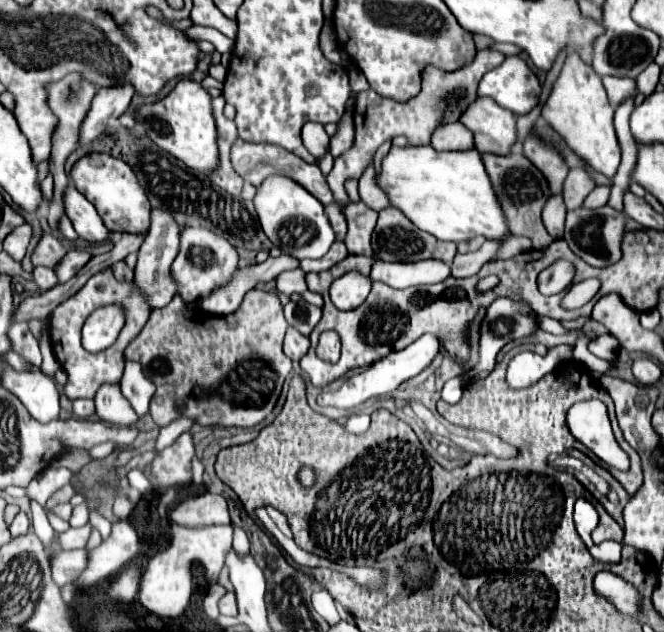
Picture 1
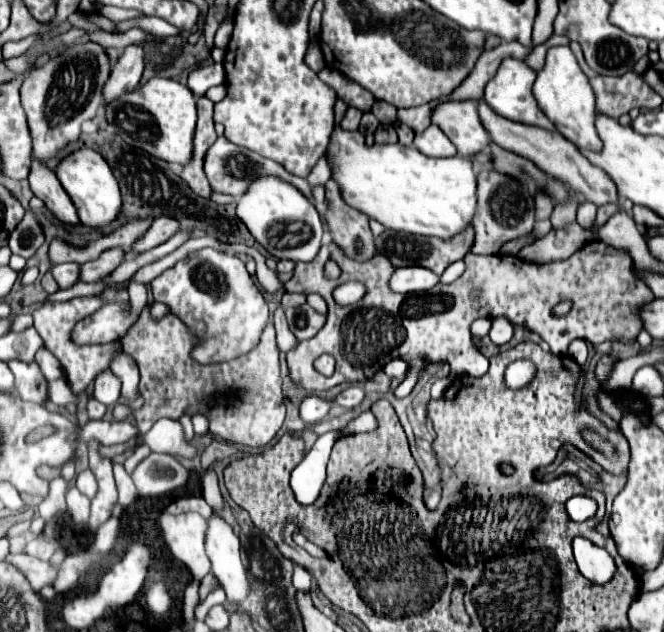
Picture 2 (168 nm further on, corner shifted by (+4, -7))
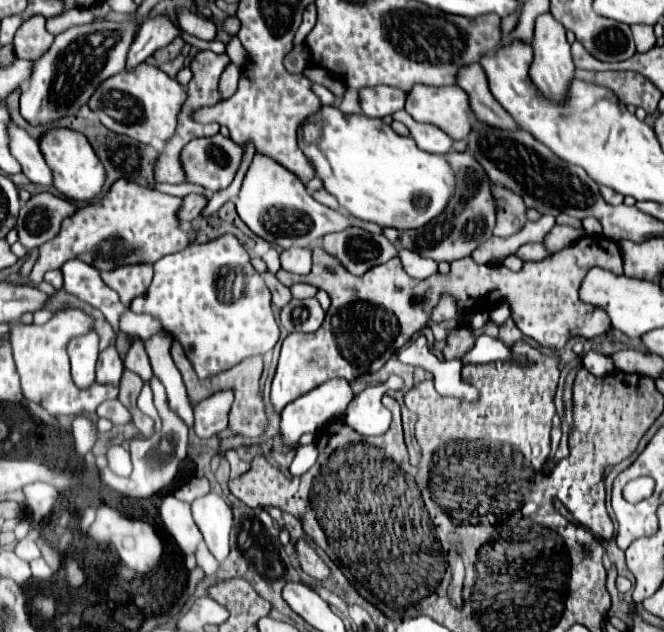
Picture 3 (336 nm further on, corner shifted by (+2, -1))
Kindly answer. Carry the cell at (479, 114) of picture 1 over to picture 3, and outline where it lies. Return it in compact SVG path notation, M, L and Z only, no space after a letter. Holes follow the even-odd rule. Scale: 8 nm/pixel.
M413 86L405 110L413 120L433 124L453 140L463 140L471 132L467 94L459 86Z

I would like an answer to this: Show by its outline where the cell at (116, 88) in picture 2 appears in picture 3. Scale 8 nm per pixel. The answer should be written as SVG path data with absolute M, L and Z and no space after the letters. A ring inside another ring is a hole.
M167 16L147 18L141 24L135 42L131 44L131 50L127 56L127 68L133 68L145 62L155 50L165 48L175 36L179 36L179 30L171 18Z

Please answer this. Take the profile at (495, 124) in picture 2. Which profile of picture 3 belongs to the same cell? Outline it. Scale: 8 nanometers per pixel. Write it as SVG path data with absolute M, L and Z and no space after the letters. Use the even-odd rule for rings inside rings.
M479 64L467 66L467 70L459 70L459 82L455 84L459 84L467 92L469 106L481 122L497 126L497 128L509 128L509 130L517 128L513 118L507 116L503 108L499 108L497 100L489 92L485 72Z

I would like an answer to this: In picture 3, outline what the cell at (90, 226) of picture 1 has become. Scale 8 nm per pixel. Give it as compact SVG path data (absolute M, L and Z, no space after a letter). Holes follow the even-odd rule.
M11 122L11 128L7 128L9 138L11 138L11 154L15 160L19 160L23 174L35 182L49 186L51 184L51 170L47 162L43 160L43 154L39 150L37 140L33 140L23 128Z

